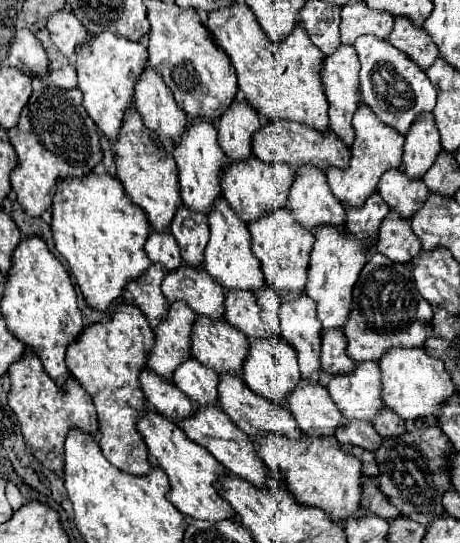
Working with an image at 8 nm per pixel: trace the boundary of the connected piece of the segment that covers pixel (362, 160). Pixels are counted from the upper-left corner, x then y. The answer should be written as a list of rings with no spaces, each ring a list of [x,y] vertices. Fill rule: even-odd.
[[[358,107],[354,119],[352,119],[354,131],[356,131],[356,141],[352,147],[352,159],[350,159],[350,167],[346,171],[330,171],[330,175],[326,175],[328,185],[334,193],[334,197],[348,205],[348,207],[356,207],[360,209],[366,199],[378,189],[378,181],[380,177],[390,171],[390,169],[398,169],[402,165],[402,145],[404,145],[404,137],[398,135],[396,131],[390,131],[390,127],[384,127],[384,123],[378,123],[378,119],[374,119],[374,113],[370,111],[370,107]]]

